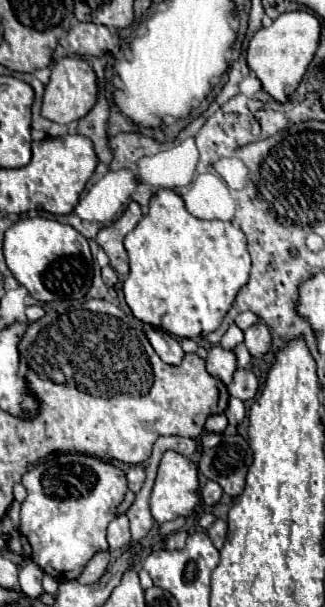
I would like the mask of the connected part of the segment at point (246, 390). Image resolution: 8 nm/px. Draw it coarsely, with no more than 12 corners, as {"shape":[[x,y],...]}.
{"shape":[[237,369],[231,397],[251,401],[257,393],[253,371]]}

